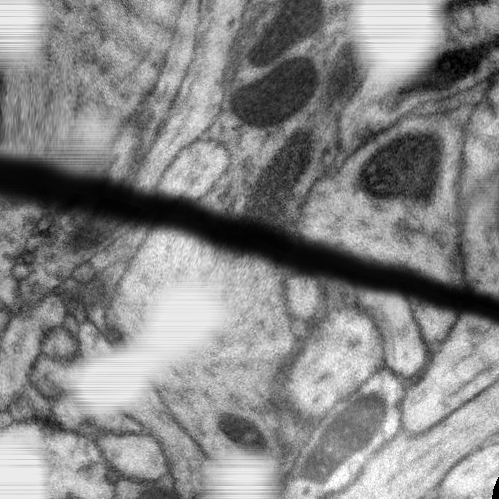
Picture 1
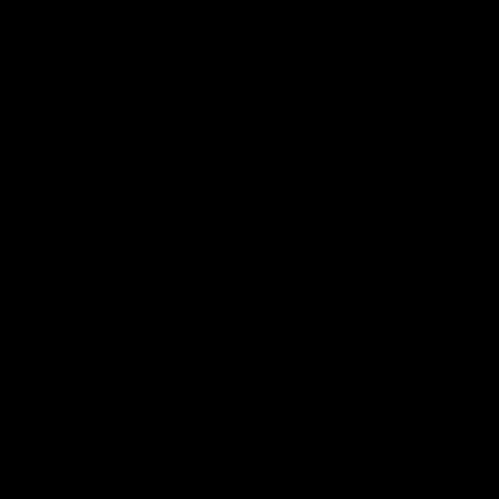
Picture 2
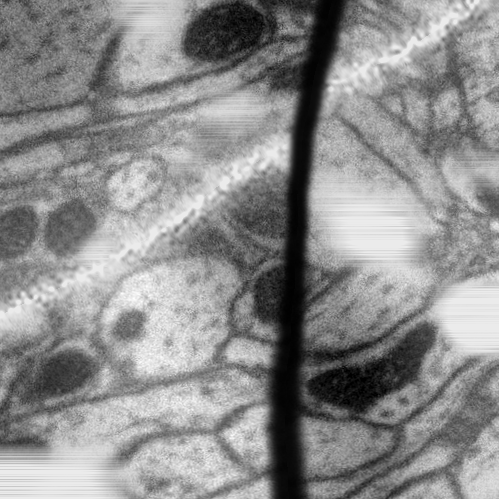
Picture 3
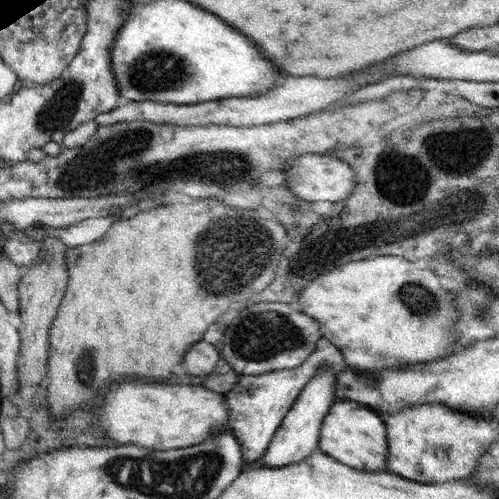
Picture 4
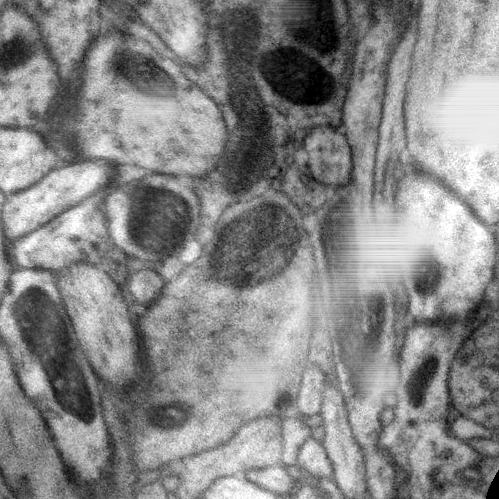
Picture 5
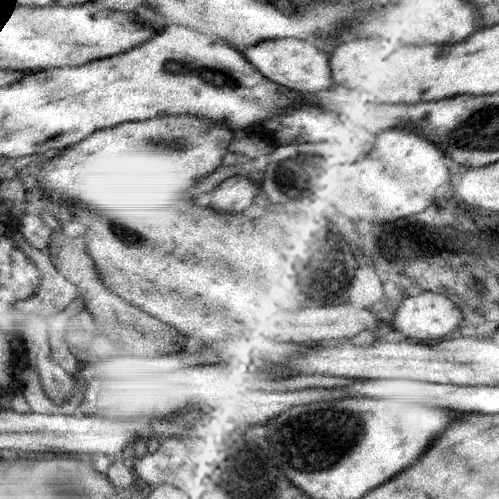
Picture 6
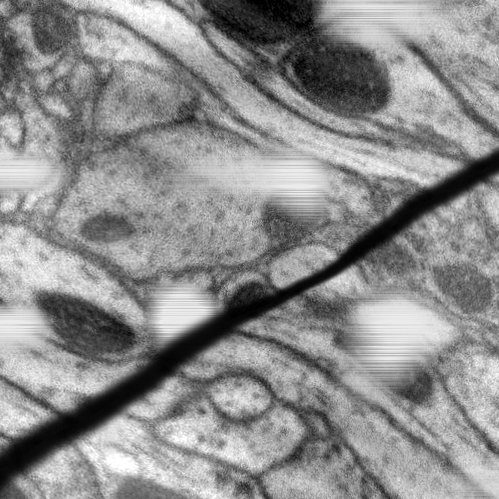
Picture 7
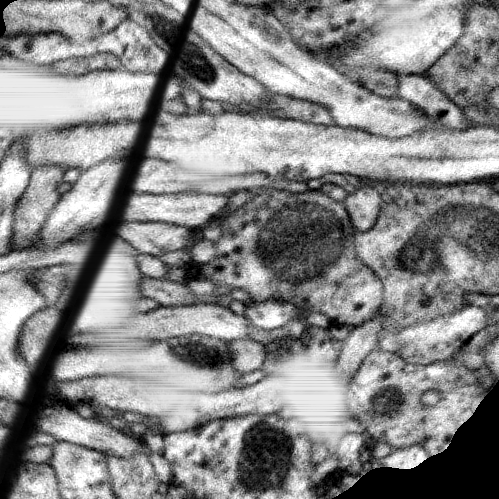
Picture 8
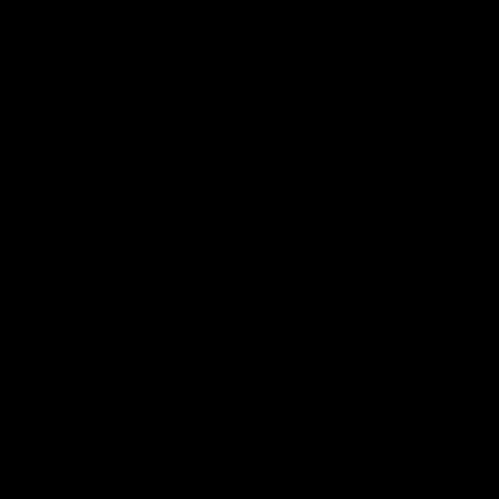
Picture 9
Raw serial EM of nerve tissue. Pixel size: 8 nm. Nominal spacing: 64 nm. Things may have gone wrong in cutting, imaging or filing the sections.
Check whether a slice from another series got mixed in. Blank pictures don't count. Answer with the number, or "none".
8

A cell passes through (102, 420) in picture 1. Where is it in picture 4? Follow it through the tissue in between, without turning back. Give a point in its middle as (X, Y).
(5, 275)

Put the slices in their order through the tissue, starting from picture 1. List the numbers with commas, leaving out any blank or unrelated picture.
1, 5, 4, 3, 6, 7

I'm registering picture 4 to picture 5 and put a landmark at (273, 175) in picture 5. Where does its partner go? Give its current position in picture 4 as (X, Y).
(304, 236)

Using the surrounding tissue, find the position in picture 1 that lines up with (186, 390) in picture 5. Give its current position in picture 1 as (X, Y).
(220, 392)

